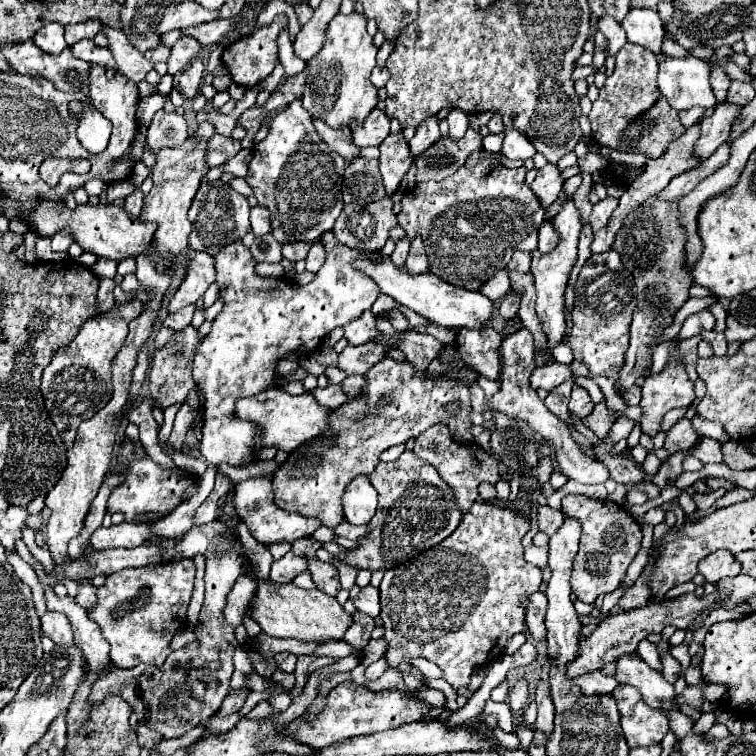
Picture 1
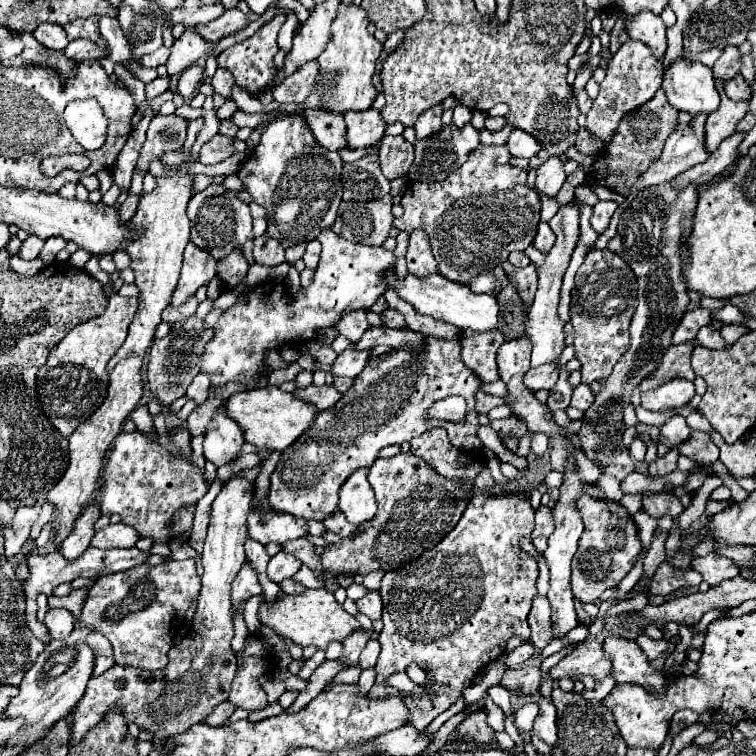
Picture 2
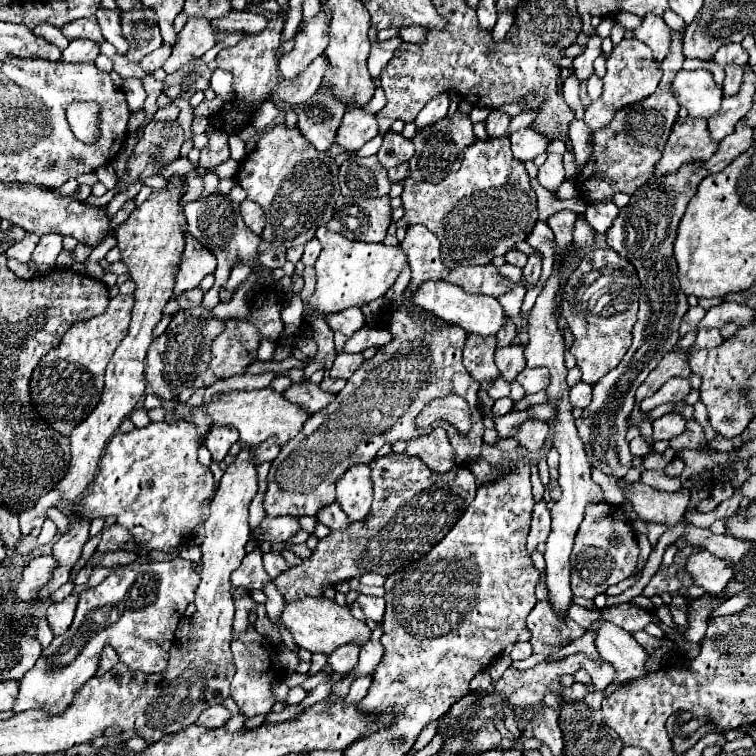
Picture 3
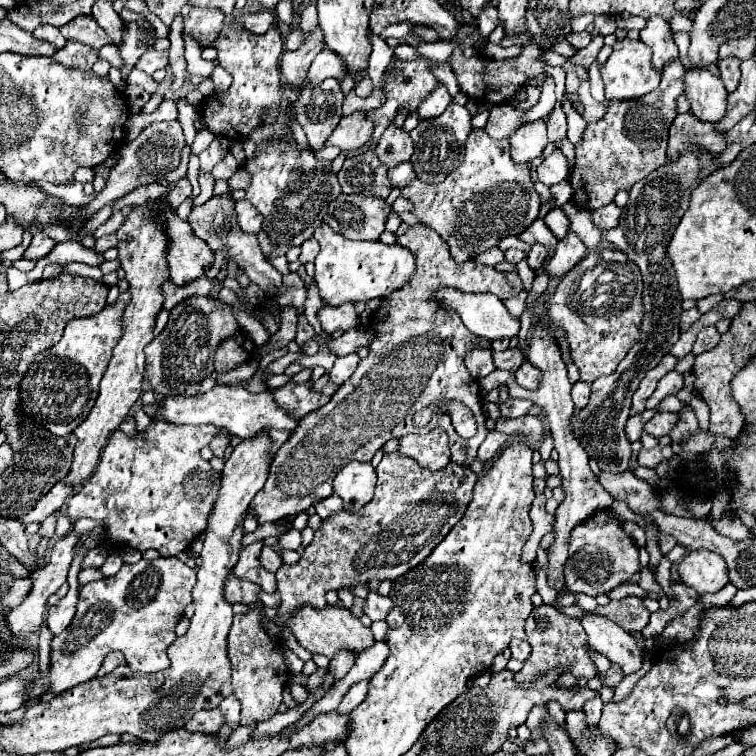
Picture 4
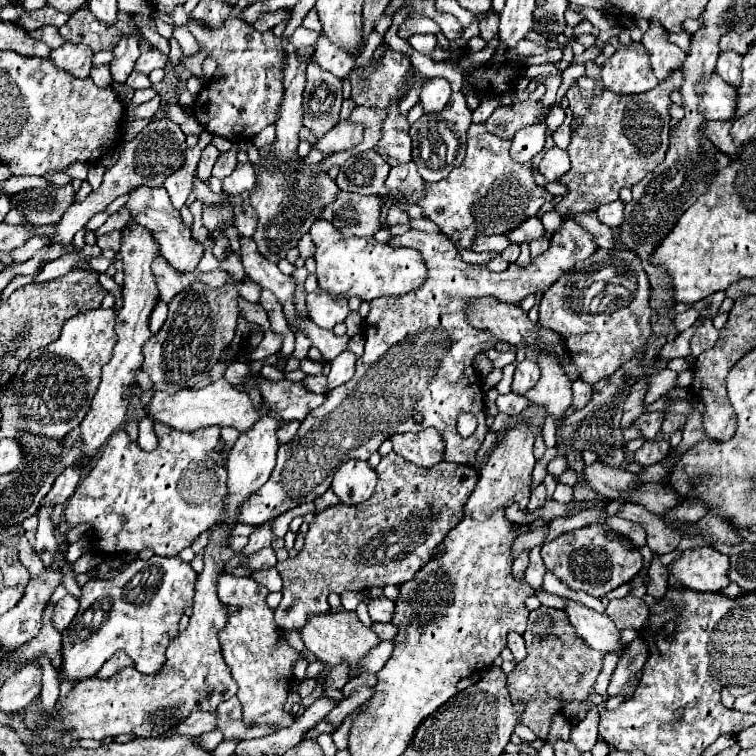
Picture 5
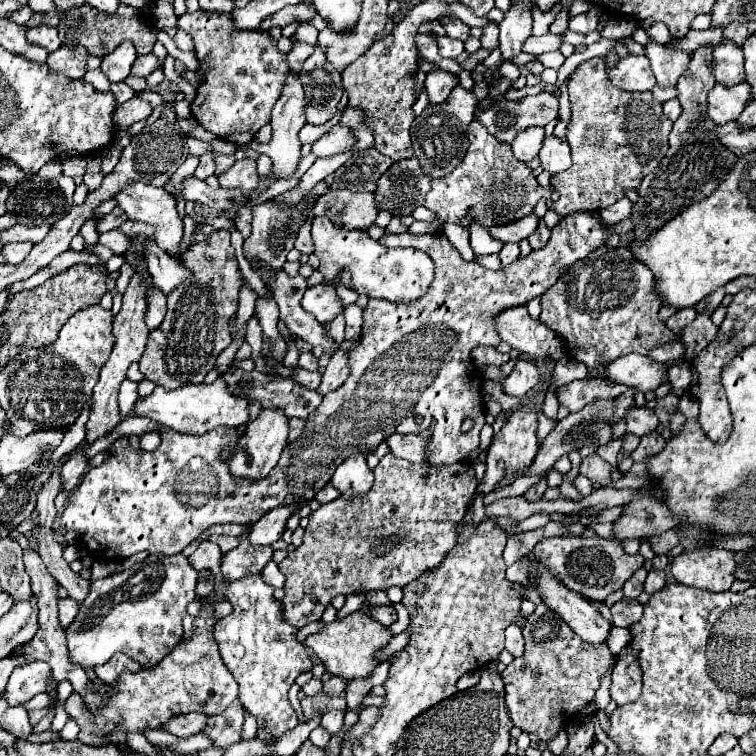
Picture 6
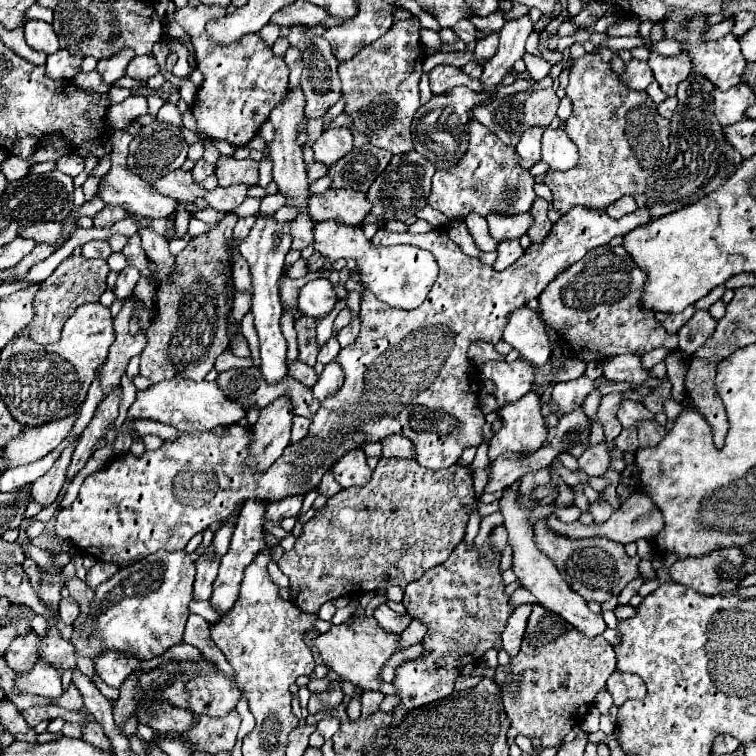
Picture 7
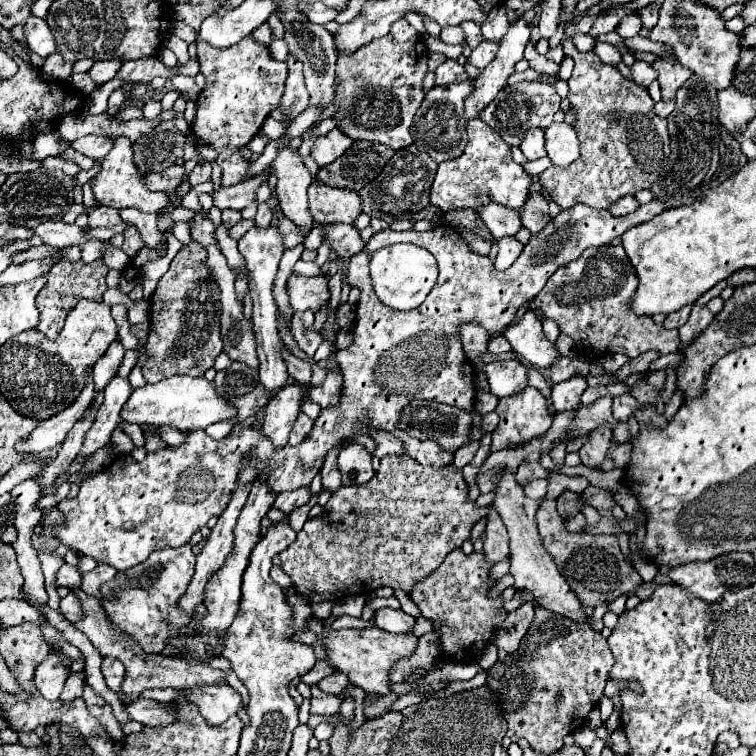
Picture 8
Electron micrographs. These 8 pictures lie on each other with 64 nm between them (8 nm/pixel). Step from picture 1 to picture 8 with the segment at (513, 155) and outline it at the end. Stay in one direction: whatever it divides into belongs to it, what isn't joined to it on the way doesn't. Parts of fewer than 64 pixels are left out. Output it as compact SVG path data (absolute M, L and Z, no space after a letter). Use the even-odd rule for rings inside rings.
M540 128L528 130L528 134L524 136L524 140L520 144L520 150L528 160L538 160L538 158L546 156L546 152L544 152L544 130L540 130Z

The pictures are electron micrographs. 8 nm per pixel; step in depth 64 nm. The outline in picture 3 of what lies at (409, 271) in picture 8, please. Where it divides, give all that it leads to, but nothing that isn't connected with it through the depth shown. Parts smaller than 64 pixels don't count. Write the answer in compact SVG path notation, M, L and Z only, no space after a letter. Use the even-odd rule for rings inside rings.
M326 226L318 228L316 238L322 244L322 252L316 260L316 290L308 300L308 310L318 312L324 318L350 306L370 304L372 300L384 296L398 278L400 270L408 264L400 246L352 242L342 234L330 232Z

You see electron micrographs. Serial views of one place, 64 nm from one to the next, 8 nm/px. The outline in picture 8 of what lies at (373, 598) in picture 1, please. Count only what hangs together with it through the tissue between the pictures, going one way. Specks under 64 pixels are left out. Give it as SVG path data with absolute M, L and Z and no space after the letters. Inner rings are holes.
M380 608L374 616L374 624L378 618L378 628L386 630L386 632L394 632L394 634L404 634L408 630L412 630L414 626L414 618L410 614L406 614L404 610L392 610L392 608Z

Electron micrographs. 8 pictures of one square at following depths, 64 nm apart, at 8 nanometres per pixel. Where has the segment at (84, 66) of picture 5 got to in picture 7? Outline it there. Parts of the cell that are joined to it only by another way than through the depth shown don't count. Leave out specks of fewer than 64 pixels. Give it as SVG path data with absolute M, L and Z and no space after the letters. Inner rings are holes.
M58 50L48 56L46 72L54 80L72 80L80 72L84 54L70 54L68 50Z

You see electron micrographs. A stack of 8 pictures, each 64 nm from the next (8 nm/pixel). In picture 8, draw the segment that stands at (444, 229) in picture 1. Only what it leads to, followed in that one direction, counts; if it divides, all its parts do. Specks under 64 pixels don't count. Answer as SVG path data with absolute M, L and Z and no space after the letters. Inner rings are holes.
M468 120L468 144L460 158L442 162L438 166L436 178L430 188L430 204L442 210L444 214L450 210L466 210L466 208L482 208L488 202L502 204L506 208L518 210L526 204L530 196L530 174L512 160L510 146L502 142L500 134L496 134L490 126L480 120Z

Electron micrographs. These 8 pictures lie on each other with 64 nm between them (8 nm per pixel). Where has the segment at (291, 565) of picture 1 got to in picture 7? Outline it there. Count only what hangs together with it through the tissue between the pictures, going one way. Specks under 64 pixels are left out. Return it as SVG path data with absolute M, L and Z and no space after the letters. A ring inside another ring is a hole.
M246 502L240 516L238 516L238 522L236 522L236 528L234 528L234 536L232 536L232 542L230 542L230 550L222 556L220 560L220 570L218 570L218 578L214 582L214 592L212 592L212 606L222 610L222 612L228 612L232 606L234 606L234 600L238 598L238 584L242 582L242 576L244 576L244 570L246 566L250 566L250 562L254 562L254 558L266 550L266 542L264 542L264 536L262 536L262 516L264 516L264 510L266 506L262 506L262 502Z

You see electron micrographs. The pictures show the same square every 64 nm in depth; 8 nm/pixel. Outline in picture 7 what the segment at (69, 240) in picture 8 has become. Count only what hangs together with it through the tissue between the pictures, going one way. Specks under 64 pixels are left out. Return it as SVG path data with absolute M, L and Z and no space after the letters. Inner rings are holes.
M40 222L38 226L20 226L18 228L18 236L20 238L32 238L34 242L46 242L46 244L54 244L54 242L62 242L62 224L58 222Z

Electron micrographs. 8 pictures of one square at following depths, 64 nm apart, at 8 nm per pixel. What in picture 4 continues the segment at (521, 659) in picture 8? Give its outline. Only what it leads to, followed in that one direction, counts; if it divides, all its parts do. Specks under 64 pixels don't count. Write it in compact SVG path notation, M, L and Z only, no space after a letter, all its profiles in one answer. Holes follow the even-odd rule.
M548 604L536 606L532 610L532 614L528 616L528 620L526 620L526 636L528 636L528 644L532 646L532 654L526 660L524 668L516 674L516 682L518 684L534 682L538 674L548 672L554 666L566 666L574 676L580 678L576 682L576 686L572 686L572 692L576 692L576 688L586 686L586 680L596 676L598 670L596 670L594 662L590 660L588 650L584 648L584 644L586 644L586 632L582 630L582 624L578 620L574 620L574 618L564 616L558 608L548 606ZM534 706L534 708L530 710L530 714L528 714L526 726L528 726L530 730L538 730L538 726L542 726L542 722L544 722L546 716L548 716L546 706Z

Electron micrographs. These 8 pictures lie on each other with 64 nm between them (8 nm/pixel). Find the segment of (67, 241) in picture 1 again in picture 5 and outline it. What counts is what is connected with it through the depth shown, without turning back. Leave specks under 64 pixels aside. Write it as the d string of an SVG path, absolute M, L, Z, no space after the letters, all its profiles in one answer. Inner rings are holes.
M34 236L22 248L12 250L12 258L14 258L14 262L26 262L26 260L30 260L46 244L48 244L48 238L46 236Z

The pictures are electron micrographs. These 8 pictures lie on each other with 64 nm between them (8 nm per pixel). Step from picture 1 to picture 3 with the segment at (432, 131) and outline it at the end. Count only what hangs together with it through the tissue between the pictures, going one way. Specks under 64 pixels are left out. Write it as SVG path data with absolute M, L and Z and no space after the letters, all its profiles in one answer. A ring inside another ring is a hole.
M440 94L440 96L436 96L434 100L430 100L422 110L420 110L420 114L416 116L416 130L420 132L420 130L424 130L424 128L428 128L430 124L434 124L434 122L440 122L444 116L446 116L446 112L448 112L448 94Z

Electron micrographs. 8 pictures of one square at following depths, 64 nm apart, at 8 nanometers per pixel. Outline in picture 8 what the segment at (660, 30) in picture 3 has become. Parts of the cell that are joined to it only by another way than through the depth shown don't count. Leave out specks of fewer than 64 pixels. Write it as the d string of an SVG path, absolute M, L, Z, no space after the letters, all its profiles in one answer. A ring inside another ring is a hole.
M658 58L652 62L652 66L658 72L658 82L662 88L662 100L676 98L678 88L692 76L692 70L684 68L678 60Z

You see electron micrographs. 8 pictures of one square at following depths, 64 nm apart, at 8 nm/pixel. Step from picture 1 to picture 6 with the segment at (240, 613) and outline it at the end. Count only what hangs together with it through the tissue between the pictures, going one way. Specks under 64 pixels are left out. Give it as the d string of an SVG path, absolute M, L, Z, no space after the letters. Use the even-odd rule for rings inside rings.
M282 506L278 510L270 510L262 520L258 520L250 530L250 542L254 546L270 546L280 540L284 532L284 524L292 514L292 506ZM270 561L261 571L262 580L266 580L270 586L274 588L283 588L285 578L280 572L278 565L274 561Z

